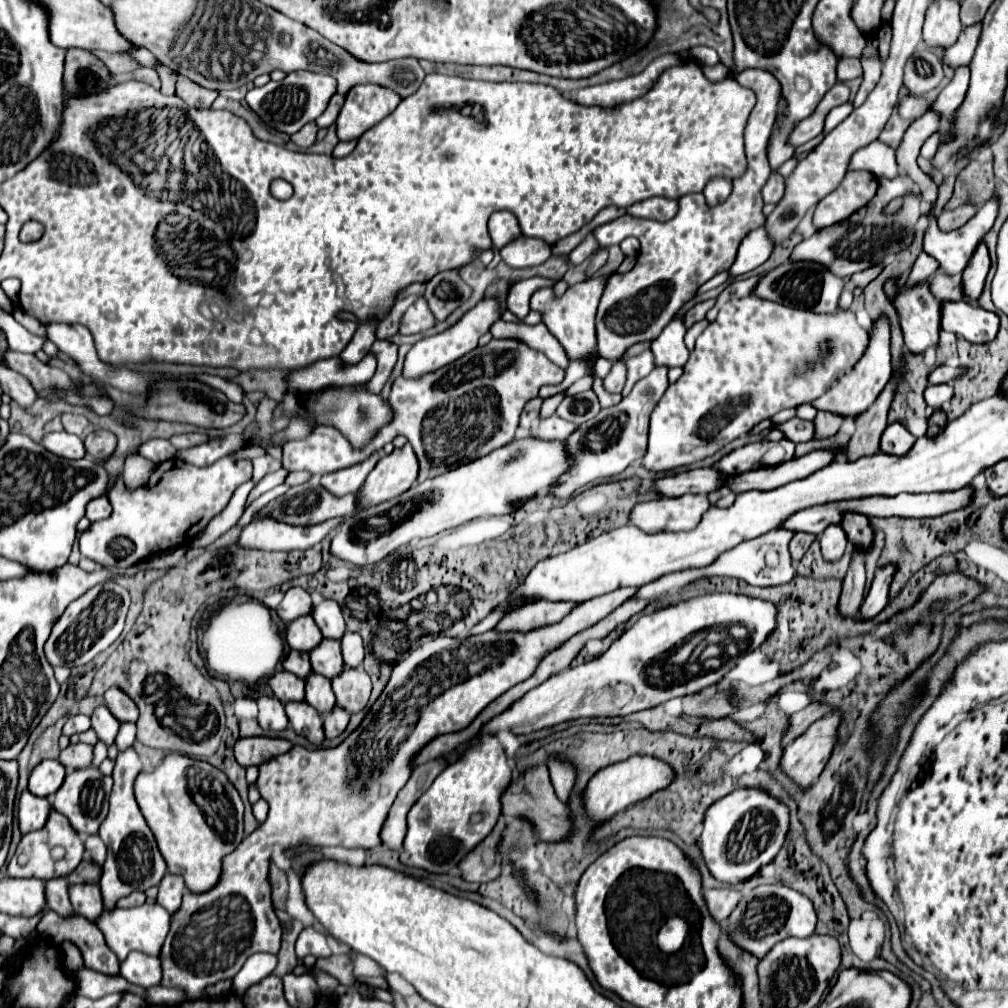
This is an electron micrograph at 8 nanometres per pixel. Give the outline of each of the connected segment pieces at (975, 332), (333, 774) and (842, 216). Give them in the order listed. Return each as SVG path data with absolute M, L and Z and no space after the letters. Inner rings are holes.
M943 302L941 328L963 336L971 344L987 344L999 332L999 316L967 302Z
M619 588L605 596L591 598L583 604L577 604L561 622L547 624L541 628L533 628L529 632L497 632L489 630L485 634L469 636L469 638L447 638L437 636L431 642L421 644L413 650L405 660L397 662L391 672L391 680L385 686L381 698L373 704L367 718L361 726L337 748L333 750L307 750L303 746L293 746L293 752L281 754L275 760L267 760L259 766L259 792L261 798L269 804L267 820L223 860L221 880L209 892L185 892L185 906L171 916L171 930L161 948L161 966L163 980L161 986L181 988L185 992L185 1000L193 1002L205 994L207 986L213 986L221 980L231 980L245 960L255 952L277 954L281 950L281 924L277 920L273 902L271 902L271 884L269 884L269 866L273 856L273 846L279 844L281 850L299 848L303 844L311 846L345 846L345 848L375 848L381 844L379 832L385 822L385 816L397 796L397 792L405 786L411 776L409 760L415 752L419 752L429 740L439 734L457 732L495 698L513 688L515 684L527 680L539 660L553 652L563 640L569 640L577 632L597 624L601 618L609 616L617 606L621 606L629 596L635 594L637 588ZM383 720L407 720L407 732L395 734L383 730Z
M847 172L845 180L829 196L825 196L813 216L817 230L847 220L853 212L863 208L877 192L879 180L871 172Z

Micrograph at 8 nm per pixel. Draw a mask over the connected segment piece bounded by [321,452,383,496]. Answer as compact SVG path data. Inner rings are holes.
M377 452L373 456L369 456L365 462L345 468L345 470L337 470L333 474L325 474L321 476L321 486L327 492L333 492L333 496L347 496L349 492L357 492L361 488L361 484L365 482L367 474L371 472L371 468L377 464L377 460L383 454Z

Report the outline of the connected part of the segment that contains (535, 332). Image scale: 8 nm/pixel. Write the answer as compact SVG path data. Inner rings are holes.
M497 320L489 328L489 332L493 334L493 338L517 338L517 340L529 344L537 352L543 352L553 364L557 364L563 370L567 370L567 366L569 366L569 356L567 356L565 348L561 348L559 340L543 324L529 326L523 320L521 322Z

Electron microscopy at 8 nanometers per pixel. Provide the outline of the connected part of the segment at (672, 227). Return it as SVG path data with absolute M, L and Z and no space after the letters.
M751 68L739 72L735 80L751 90L757 90L757 104L749 114L745 126L749 168L741 178L733 180L731 196L723 204L709 208L703 200L703 194L689 194L679 200L677 216L667 222L633 218L625 214L593 230L593 236L601 247L619 245L626 237L635 237L640 242L635 268L625 274L615 272L605 282L595 318L597 344L603 358L617 360L631 344L641 340L655 340L661 330L673 320L675 312L695 296L701 284L711 280L715 274L731 268L737 258L741 240L765 222L765 216L761 212L761 188L771 176L765 146L777 118L775 110L781 94L781 84L767 70Z

